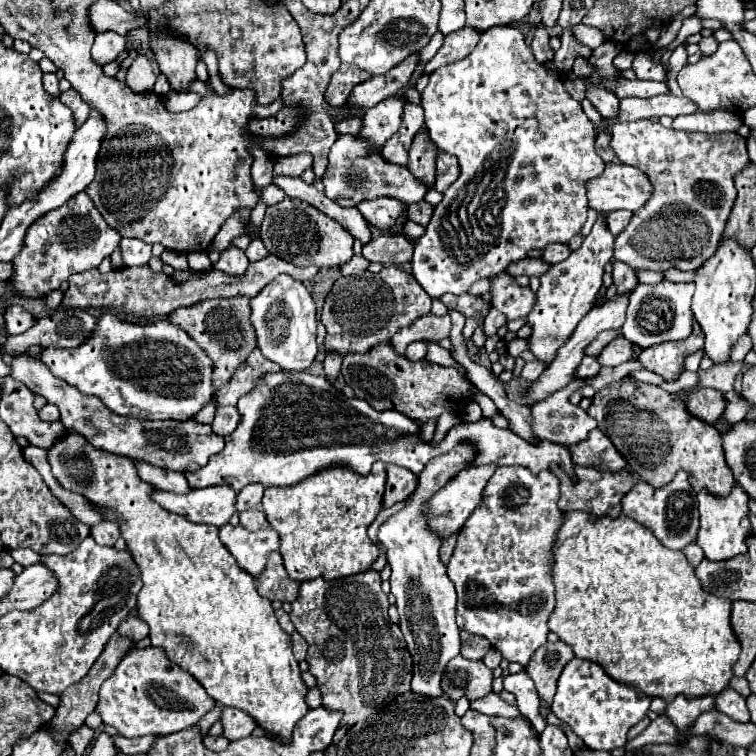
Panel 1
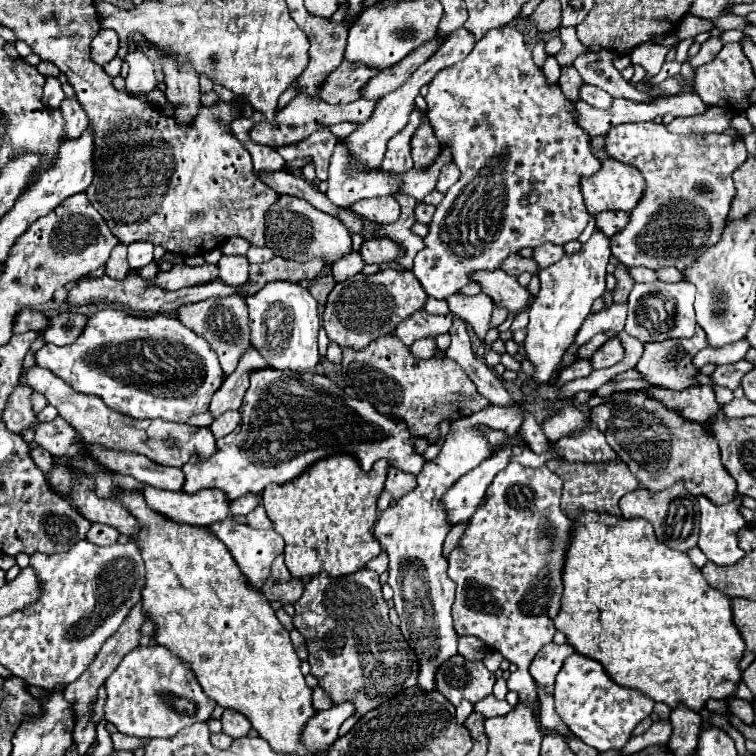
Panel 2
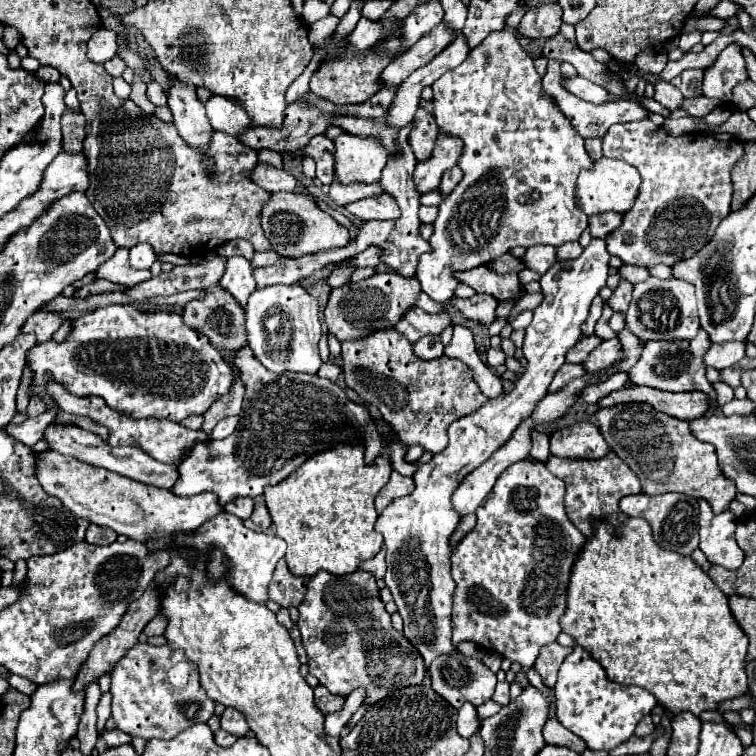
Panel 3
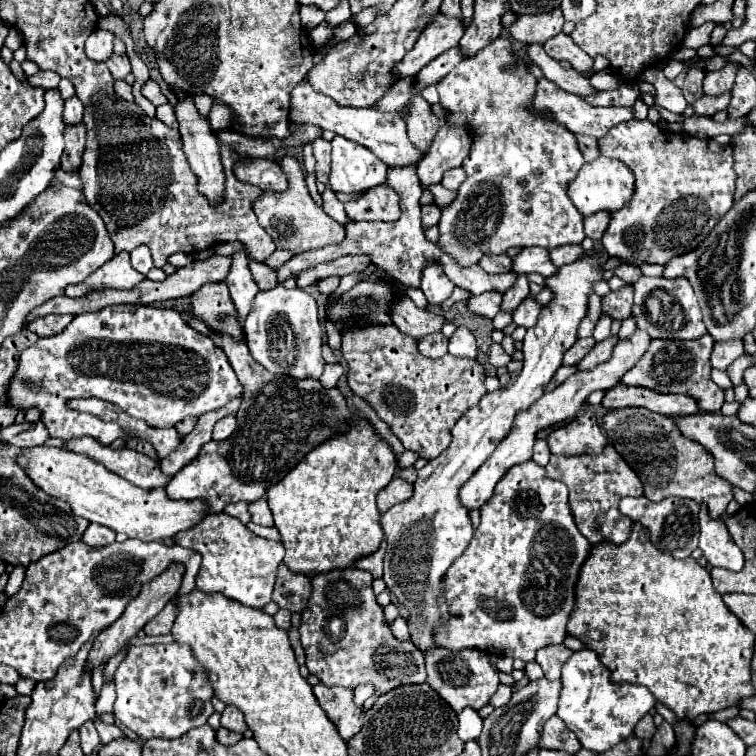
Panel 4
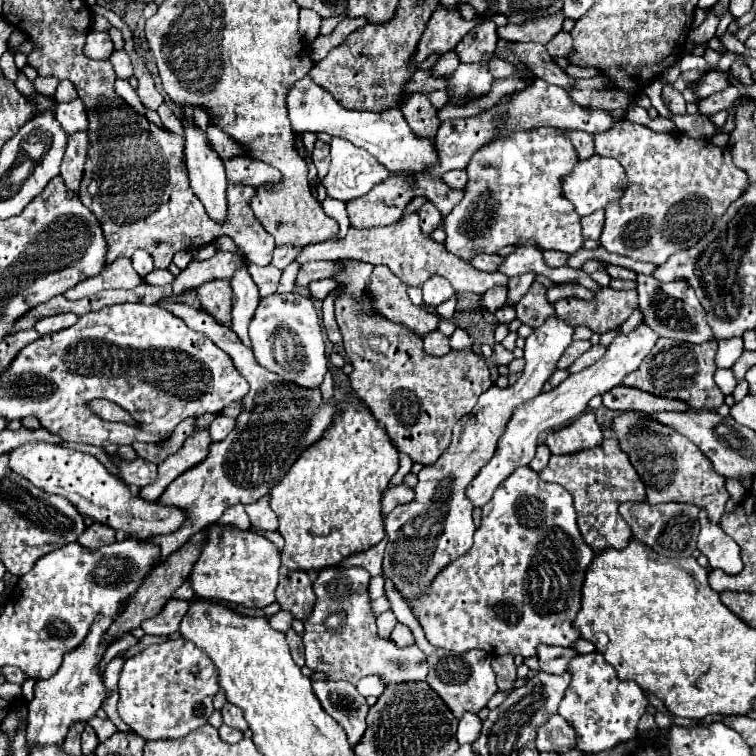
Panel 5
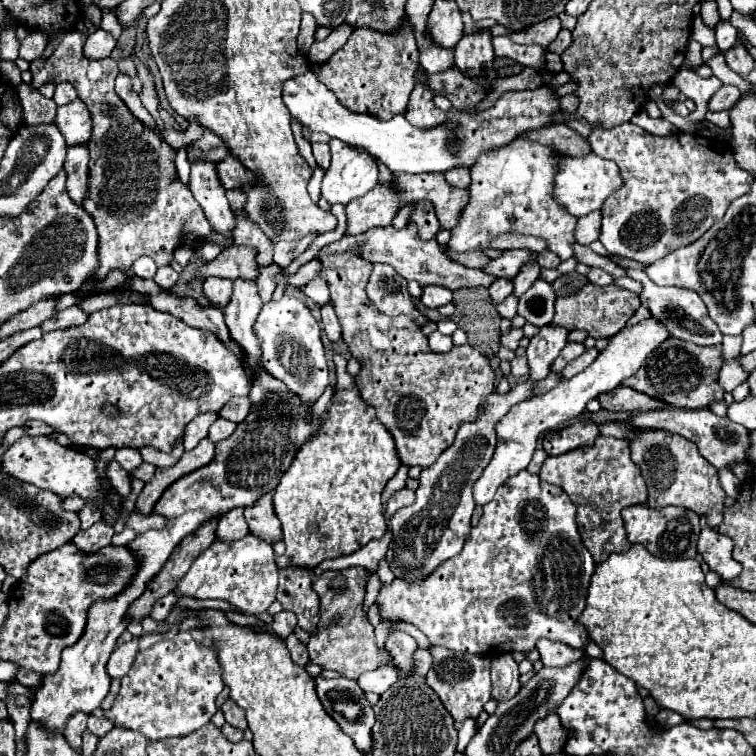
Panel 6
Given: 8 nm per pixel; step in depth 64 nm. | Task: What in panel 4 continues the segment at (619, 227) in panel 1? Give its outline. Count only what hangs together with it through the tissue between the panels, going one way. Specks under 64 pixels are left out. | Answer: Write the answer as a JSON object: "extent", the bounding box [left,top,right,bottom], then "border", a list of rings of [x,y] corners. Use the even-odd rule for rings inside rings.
{"extent":[584,212,610,240],"border":[[[596,212],[588,218],[584,218],[584,232],[592,240],[600,240],[602,234],[606,232],[606,226],[610,224],[610,212]]]}

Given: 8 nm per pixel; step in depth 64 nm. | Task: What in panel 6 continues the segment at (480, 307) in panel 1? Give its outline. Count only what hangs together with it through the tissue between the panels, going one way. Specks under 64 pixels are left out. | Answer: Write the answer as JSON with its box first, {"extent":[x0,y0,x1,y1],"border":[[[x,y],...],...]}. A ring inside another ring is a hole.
{"extent":[488,278,512,306],"border":[[[498,278],[498,280],[494,282],[494,286],[488,288],[488,292],[490,292],[490,300],[492,300],[492,304],[498,306],[506,296],[512,294],[512,282],[510,282],[508,278]]]}

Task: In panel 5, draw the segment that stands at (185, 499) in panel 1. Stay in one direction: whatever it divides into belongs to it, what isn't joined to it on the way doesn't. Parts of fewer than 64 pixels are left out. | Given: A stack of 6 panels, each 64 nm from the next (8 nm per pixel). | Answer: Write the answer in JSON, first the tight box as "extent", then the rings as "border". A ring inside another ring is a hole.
{"extent":[10,442,186,540],"border":[[[28,442],[10,452],[10,468],[40,490],[70,500],[82,516],[102,522],[114,530],[124,530],[128,536],[138,540],[172,534],[172,530],[178,530],[186,522],[184,510],[176,506],[162,506],[160,500],[148,502],[142,496],[132,496],[130,486],[110,474],[102,462],[72,448],[46,442]]]}

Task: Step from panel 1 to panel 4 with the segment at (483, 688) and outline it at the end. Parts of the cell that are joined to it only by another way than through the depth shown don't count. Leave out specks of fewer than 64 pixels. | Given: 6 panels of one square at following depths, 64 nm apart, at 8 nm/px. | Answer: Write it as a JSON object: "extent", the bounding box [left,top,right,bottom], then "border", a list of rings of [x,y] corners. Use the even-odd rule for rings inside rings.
{"extent":[426,648,498,712],"border":[[[434,648],[426,652],[426,670],[428,670],[428,684],[456,710],[462,712],[462,708],[470,706],[474,710],[480,710],[486,706],[492,698],[492,694],[498,688],[498,672],[490,666],[486,654],[480,650],[446,650],[446,648]]]}

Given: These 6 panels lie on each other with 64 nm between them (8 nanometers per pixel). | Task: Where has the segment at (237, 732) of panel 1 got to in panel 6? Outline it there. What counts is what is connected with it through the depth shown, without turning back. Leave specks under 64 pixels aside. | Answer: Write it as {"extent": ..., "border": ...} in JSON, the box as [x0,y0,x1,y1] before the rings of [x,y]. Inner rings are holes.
{"extent":[220,700,248,730],"border":[[[226,700],[220,710],[224,712],[224,718],[226,718],[228,724],[236,726],[238,730],[246,730],[248,728],[248,722],[244,718],[244,710],[234,700]]]}

